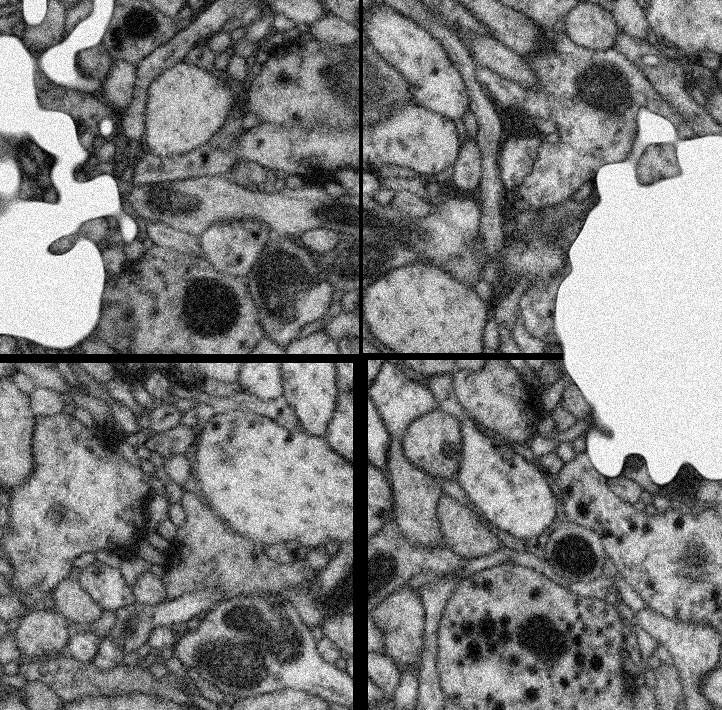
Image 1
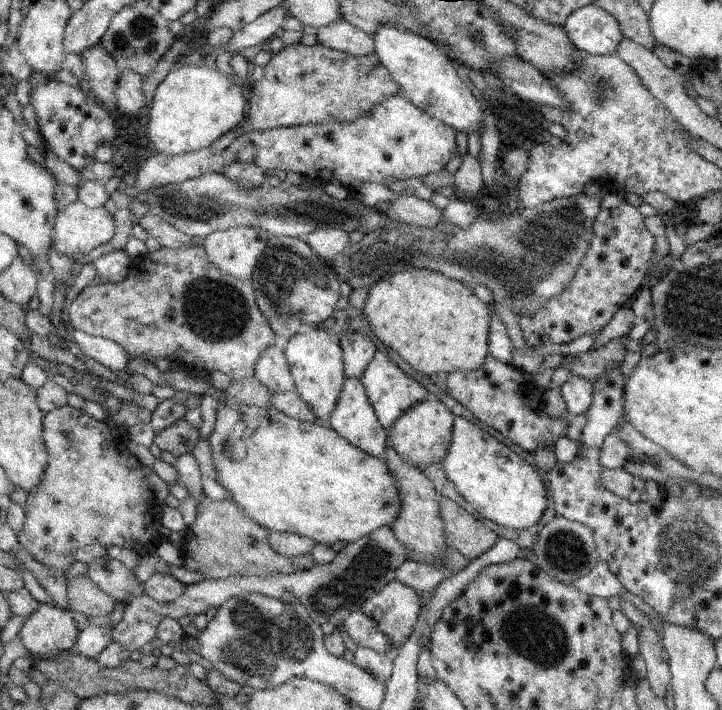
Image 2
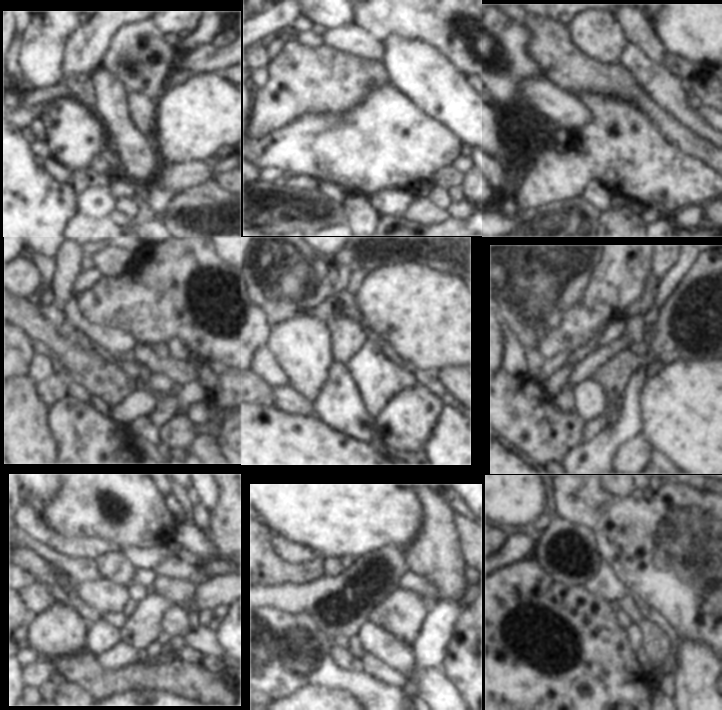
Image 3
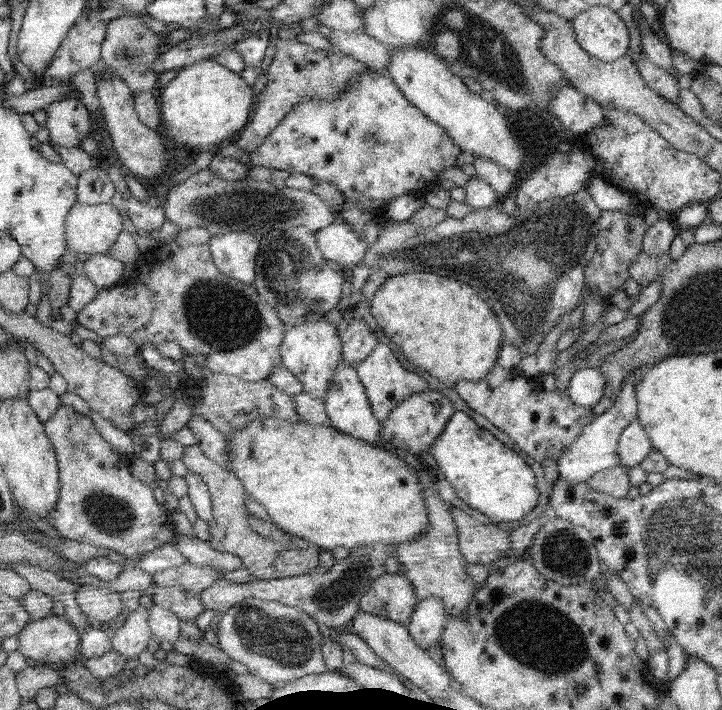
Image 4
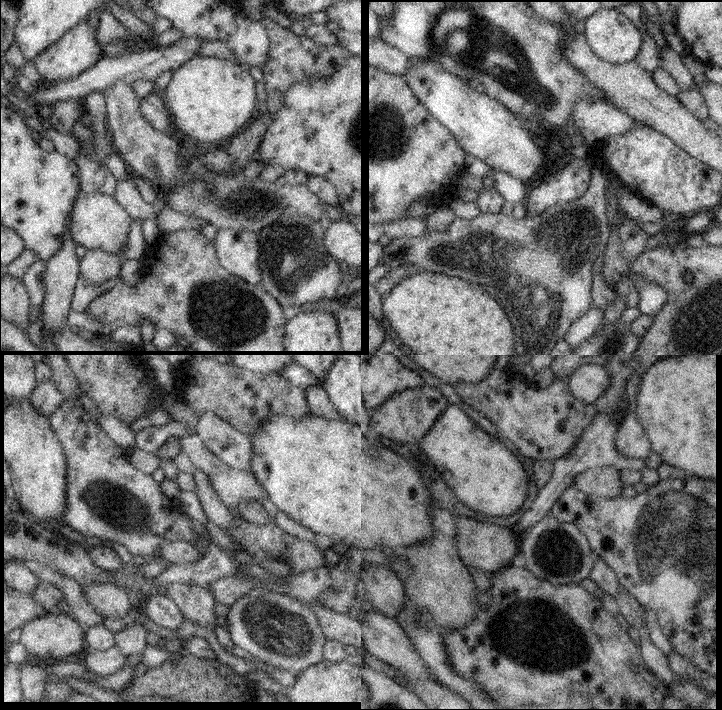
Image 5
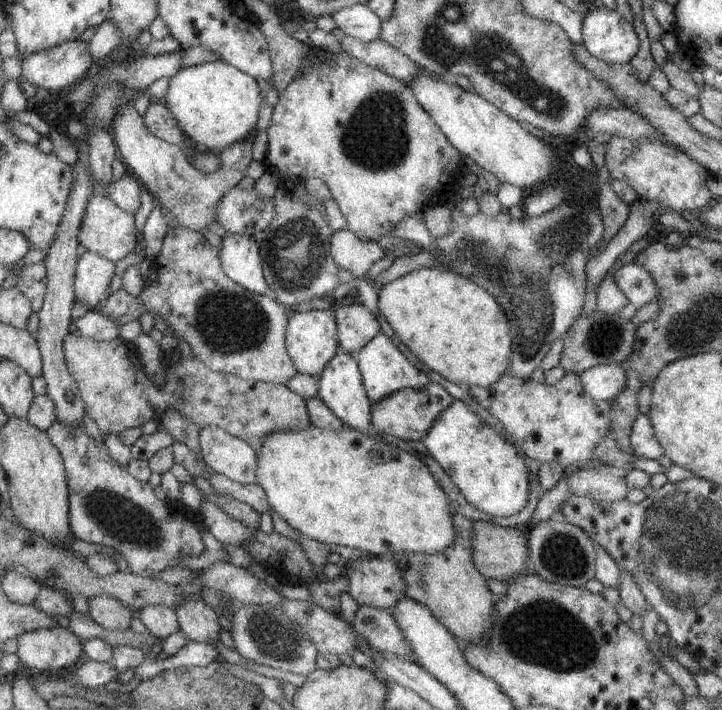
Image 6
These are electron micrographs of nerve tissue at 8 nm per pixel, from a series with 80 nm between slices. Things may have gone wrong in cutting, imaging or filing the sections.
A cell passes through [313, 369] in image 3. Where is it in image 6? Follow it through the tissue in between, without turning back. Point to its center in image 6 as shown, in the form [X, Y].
[311, 340]

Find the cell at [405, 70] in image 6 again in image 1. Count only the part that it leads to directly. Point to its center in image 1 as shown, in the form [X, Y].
[334, 32]

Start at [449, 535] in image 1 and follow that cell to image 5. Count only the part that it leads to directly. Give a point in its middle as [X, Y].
[481, 546]

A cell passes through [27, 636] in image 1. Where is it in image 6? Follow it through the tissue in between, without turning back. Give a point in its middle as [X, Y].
[50, 651]

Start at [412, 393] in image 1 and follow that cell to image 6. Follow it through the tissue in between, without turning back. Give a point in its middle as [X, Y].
[384, 370]

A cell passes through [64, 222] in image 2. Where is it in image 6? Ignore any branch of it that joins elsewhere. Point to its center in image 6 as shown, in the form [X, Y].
[109, 231]

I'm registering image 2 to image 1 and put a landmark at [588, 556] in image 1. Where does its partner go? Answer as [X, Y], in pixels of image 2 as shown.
[581, 551]

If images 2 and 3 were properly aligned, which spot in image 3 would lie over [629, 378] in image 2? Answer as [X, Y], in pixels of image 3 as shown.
[637, 386]

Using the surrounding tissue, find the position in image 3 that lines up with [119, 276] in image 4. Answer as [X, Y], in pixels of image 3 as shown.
[123, 266]

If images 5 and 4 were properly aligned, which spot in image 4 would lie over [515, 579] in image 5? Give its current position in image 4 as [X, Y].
[521, 581]

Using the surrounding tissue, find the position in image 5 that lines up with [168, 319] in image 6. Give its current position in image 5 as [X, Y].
[169, 314]

